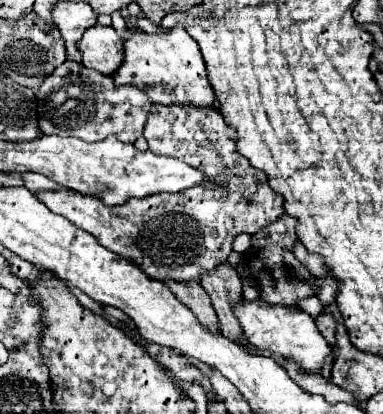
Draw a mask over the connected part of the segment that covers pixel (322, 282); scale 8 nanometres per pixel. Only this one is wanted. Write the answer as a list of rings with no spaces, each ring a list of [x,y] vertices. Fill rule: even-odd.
[[[319,277],[315,281],[315,287],[319,287],[317,299],[325,307],[331,307],[335,303],[335,299],[337,299],[337,283],[335,283],[335,277]]]

